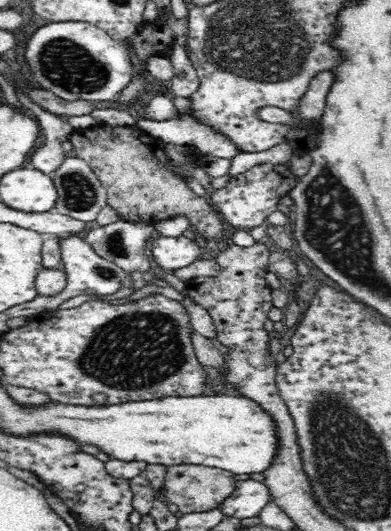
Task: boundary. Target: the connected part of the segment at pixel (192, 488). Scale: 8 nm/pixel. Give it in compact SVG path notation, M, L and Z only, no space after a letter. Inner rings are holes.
M185 464L167 468L162 488L169 503L177 505L182 513L190 514L220 508L223 500L227 500L232 495L236 482L233 473L221 468Z

